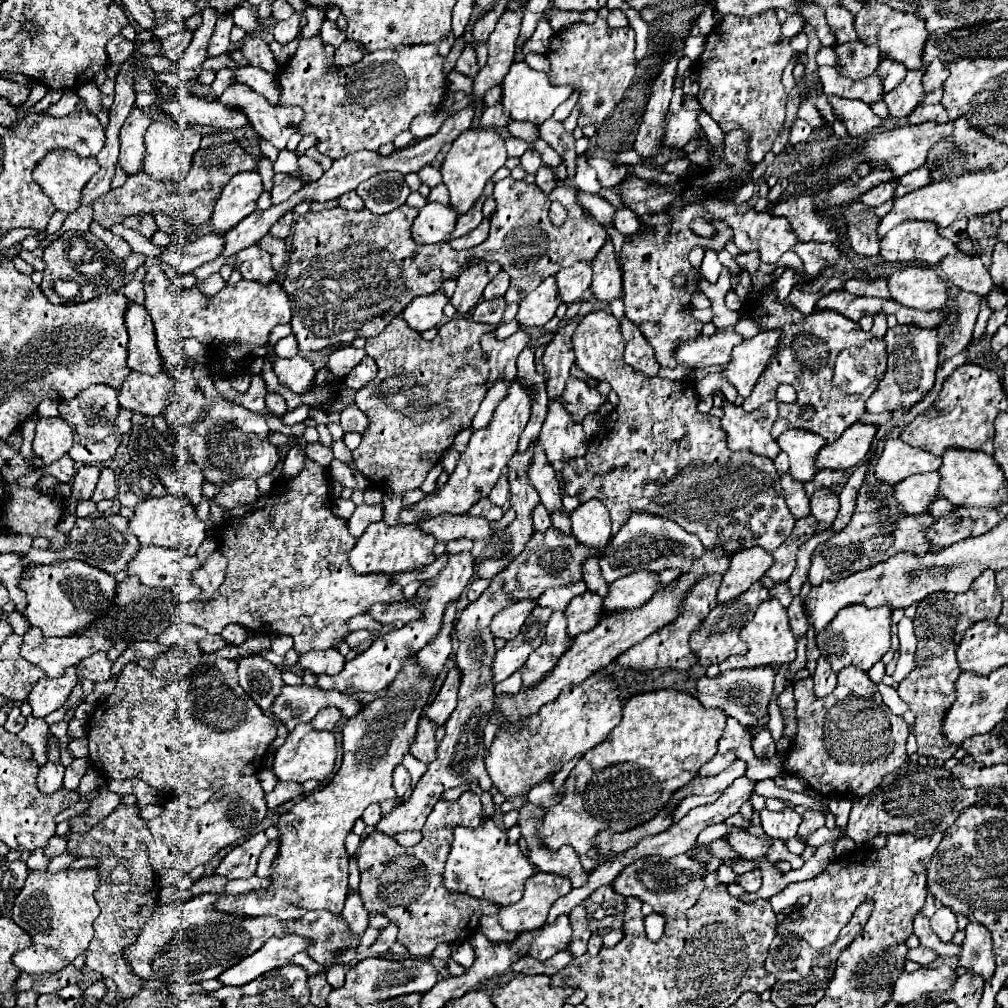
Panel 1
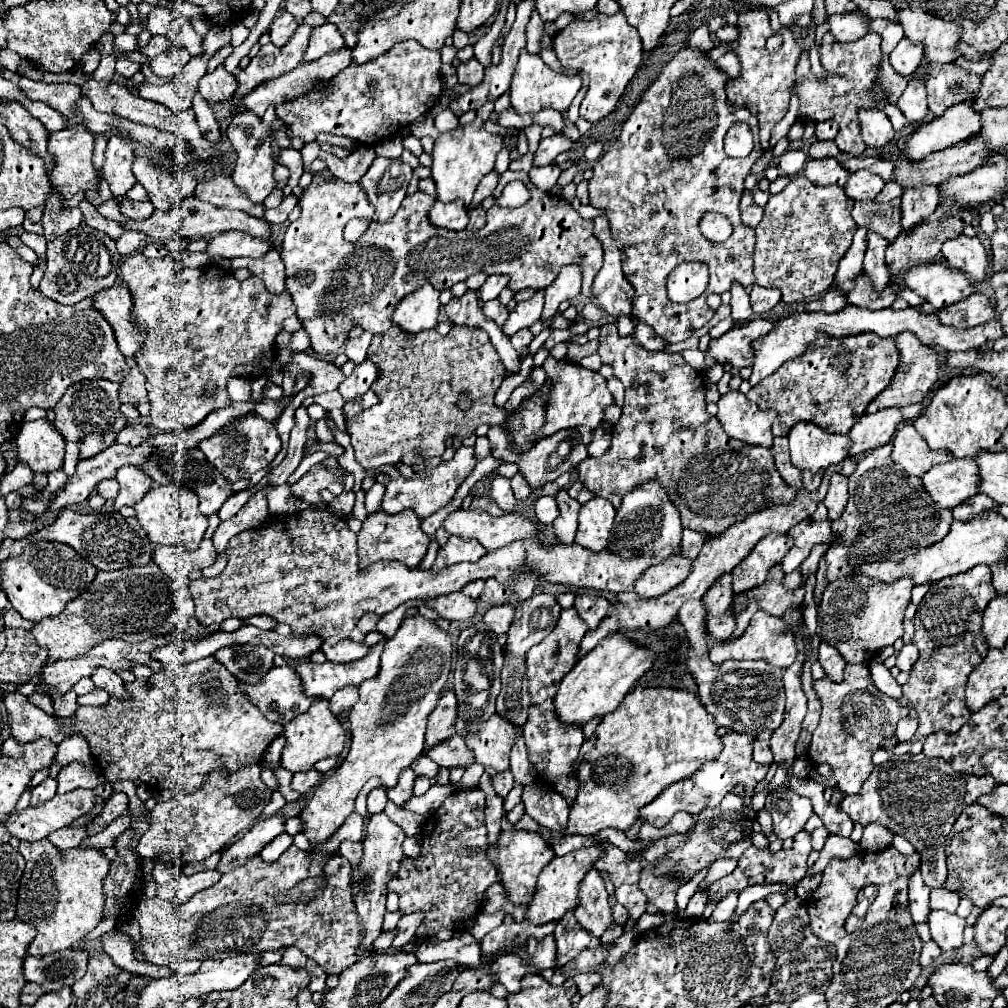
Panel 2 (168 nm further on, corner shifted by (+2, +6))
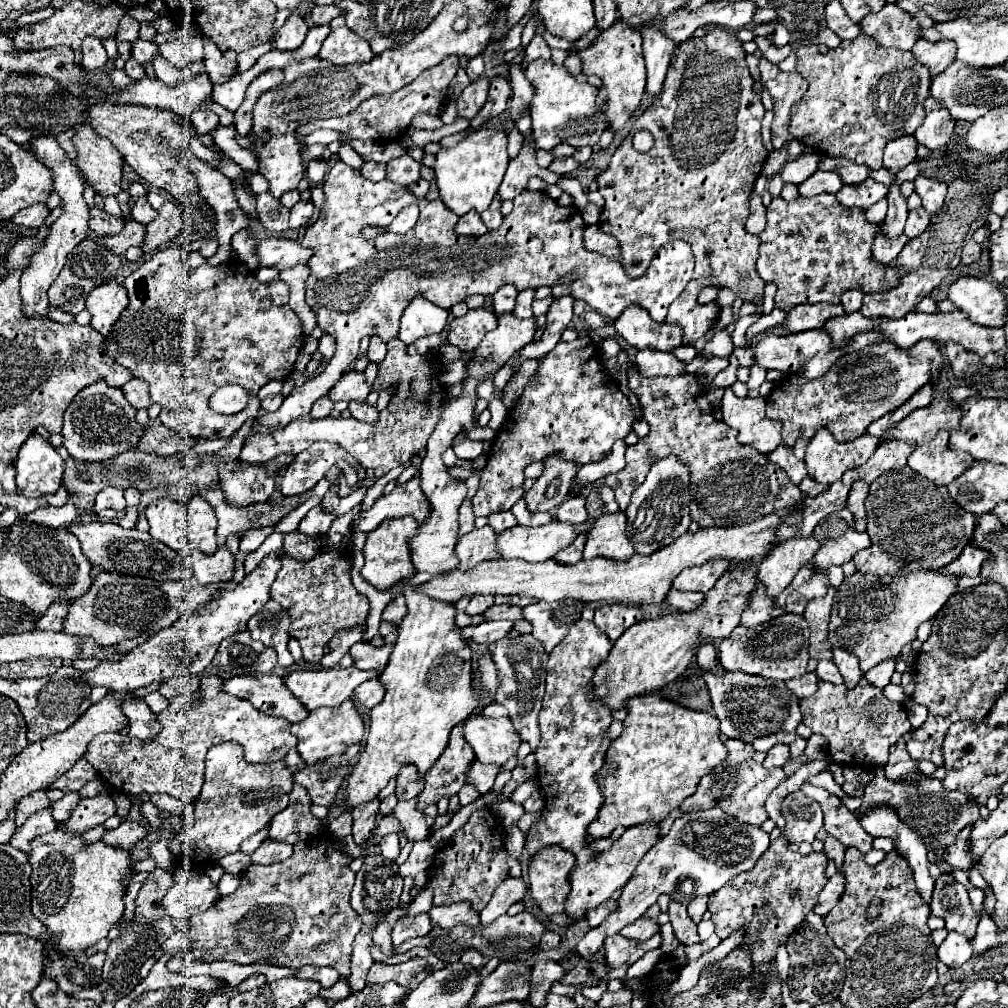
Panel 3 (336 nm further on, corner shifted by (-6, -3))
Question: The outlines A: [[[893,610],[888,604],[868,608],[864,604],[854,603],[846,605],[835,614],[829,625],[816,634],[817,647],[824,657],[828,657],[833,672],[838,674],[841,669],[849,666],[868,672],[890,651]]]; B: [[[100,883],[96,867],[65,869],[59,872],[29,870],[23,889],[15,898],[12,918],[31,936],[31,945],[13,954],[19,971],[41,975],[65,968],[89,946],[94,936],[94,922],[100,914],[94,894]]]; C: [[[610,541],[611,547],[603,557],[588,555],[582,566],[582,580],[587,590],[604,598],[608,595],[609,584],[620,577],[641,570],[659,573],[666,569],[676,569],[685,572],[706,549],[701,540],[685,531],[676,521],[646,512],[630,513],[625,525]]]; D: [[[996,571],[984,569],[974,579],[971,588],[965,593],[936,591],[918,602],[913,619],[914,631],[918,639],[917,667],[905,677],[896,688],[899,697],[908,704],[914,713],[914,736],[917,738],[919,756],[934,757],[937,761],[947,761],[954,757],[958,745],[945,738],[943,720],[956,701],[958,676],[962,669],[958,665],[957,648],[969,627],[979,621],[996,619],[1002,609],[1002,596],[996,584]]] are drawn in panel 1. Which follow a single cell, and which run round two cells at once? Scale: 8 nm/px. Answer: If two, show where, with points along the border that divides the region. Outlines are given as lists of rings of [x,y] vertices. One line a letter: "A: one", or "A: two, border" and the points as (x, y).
A: one
B: one
C: two, border (601, 557), (599, 559), (599, 568), (602, 576), (609, 583)
D: one

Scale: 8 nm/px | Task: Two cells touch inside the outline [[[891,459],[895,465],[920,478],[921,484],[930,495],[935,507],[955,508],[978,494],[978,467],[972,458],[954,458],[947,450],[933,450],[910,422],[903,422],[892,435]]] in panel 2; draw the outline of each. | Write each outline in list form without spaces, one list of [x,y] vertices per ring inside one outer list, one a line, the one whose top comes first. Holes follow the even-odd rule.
[[[907,421],[898,426],[891,442],[893,463],[911,476],[921,478],[935,464],[948,463],[954,458],[947,450],[930,449],[927,441]]]
[[[972,458],[935,464],[920,478],[935,507],[955,508],[978,494],[978,467]]]

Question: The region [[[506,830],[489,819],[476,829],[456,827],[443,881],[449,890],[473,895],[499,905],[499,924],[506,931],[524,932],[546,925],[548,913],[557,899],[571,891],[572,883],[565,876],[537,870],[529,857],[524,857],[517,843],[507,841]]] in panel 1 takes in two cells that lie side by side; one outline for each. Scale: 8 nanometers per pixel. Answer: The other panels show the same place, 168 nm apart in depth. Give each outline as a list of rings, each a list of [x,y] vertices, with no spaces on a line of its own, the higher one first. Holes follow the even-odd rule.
[[[491,819],[485,820],[476,829],[456,827],[444,867],[445,886],[451,891],[489,900],[500,908],[520,901],[527,880],[537,869],[528,856],[524,857],[519,845],[511,844],[507,839],[506,830],[499,828]]]
[[[537,870],[534,875],[529,878],[525,884],[524,895],[513,905],[499,908],[496,917],[499,919],[499,924],[506,931],[517,932],[520,936],[524,932],[533,929],[539,929],[546,925],[548,913],[557,899],[564,897],[571,891],[572,883],[565,876],[557,875]]]

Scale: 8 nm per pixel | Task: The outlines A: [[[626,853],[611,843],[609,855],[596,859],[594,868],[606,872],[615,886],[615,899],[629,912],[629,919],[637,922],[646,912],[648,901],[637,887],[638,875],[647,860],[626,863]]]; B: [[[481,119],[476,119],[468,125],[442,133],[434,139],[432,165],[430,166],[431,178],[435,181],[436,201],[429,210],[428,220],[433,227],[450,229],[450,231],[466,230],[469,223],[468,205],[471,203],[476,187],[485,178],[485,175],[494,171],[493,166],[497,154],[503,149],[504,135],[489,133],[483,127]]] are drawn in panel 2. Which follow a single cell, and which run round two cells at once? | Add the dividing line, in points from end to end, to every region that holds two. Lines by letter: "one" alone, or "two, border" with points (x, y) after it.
A: one
B: two, border (436, 198), (444, 202), (461, 199), (467, 206)

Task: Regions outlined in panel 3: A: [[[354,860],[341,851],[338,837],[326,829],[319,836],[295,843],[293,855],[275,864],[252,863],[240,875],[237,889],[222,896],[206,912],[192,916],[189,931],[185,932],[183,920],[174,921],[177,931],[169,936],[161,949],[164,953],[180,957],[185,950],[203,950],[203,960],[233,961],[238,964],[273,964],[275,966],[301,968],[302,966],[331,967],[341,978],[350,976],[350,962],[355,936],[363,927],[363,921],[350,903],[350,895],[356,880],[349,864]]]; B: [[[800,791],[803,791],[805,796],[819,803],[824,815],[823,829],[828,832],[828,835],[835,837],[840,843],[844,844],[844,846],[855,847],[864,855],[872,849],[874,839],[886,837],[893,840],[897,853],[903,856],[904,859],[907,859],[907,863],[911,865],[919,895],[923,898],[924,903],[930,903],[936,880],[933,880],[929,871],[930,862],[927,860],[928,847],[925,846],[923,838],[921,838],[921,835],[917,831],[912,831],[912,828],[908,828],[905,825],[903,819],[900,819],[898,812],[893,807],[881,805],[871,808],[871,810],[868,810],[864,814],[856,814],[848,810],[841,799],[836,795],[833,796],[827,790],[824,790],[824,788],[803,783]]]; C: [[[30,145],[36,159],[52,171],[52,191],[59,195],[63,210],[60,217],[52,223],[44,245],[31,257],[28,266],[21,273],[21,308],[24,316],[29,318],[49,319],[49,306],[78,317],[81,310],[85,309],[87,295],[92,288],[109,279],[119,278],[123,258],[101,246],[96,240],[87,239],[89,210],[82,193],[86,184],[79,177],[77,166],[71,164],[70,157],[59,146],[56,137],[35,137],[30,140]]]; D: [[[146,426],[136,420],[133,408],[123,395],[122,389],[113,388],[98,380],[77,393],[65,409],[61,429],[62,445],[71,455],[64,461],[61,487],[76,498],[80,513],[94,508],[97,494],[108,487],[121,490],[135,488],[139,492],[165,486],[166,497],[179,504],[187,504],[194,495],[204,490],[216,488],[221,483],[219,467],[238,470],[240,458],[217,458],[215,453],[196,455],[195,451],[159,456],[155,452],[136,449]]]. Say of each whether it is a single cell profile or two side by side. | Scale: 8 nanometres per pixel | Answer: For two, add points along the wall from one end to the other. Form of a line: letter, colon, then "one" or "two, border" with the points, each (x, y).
A: one
B: two, border (857, 814), (859, 825), (873, 839)
C: two, border (85, 236), (66, 255), (56, 278), (48, 287), (47, 299), (49, 305)
D: two, border (135, 448), (131, 447), (113, 458), (105, 459), (102, 462), (83, 461), (71, 457)

